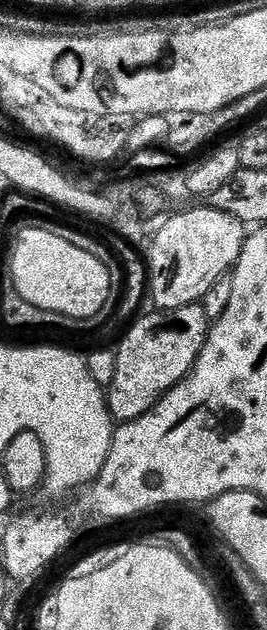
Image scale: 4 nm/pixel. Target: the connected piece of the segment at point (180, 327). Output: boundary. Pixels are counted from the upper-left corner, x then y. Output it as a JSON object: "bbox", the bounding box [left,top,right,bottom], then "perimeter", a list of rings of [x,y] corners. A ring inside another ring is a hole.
{"bbox":[108,302,212,422],"perimeter":[[[202,302],[173,309],[163,320],[138,318],[129,325],[126,337],[116,345],[116,378],[108,386],[110,414],[115,421],[125,422],[140,418],[164,394],[168,394],[194,368],[200,350],[210,333],[212,321],[205,314]]]}

